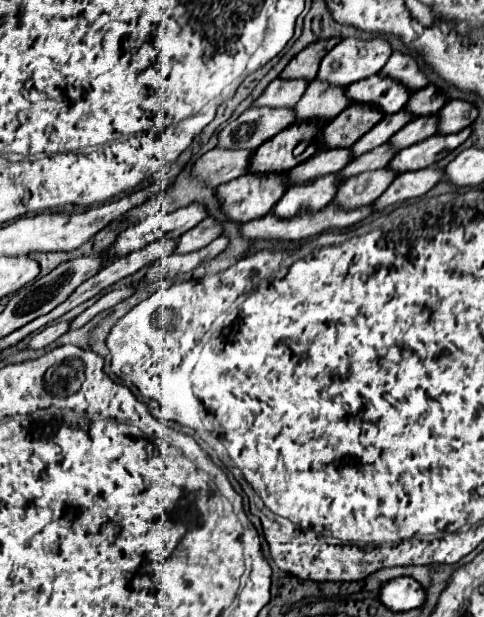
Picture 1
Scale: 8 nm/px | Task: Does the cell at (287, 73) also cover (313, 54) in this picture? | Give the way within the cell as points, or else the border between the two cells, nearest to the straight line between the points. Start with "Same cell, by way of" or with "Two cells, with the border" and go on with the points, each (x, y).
Same cell, by way of (302, 70)

